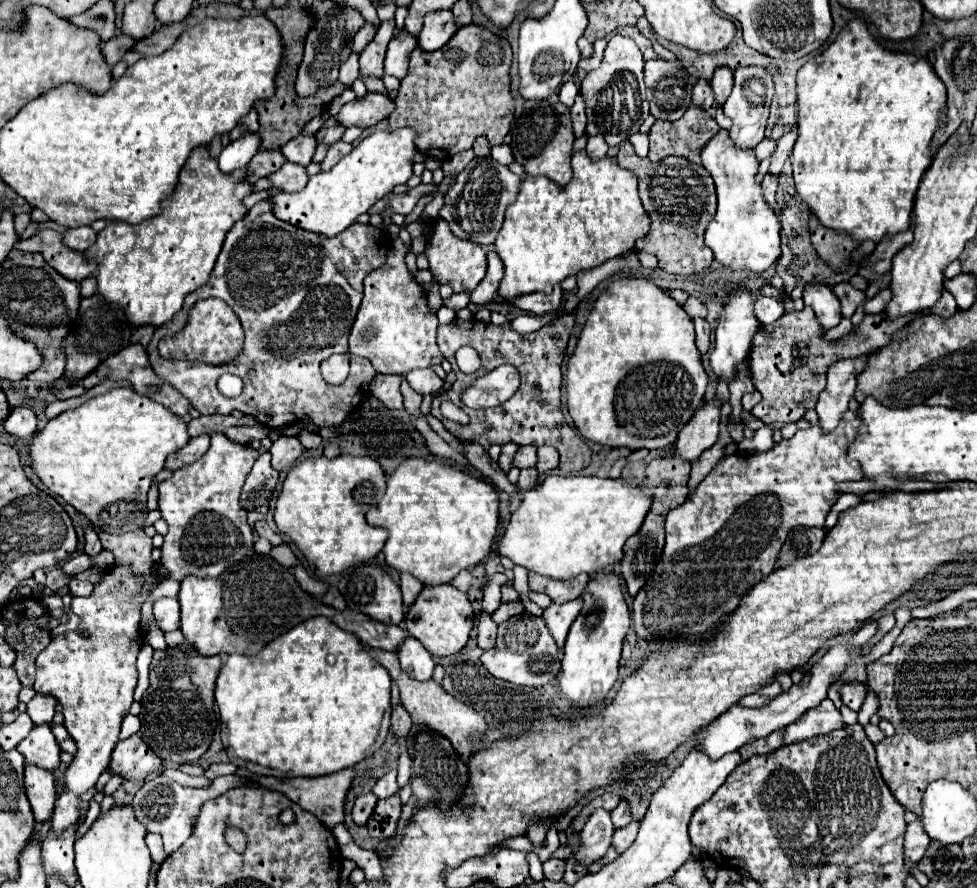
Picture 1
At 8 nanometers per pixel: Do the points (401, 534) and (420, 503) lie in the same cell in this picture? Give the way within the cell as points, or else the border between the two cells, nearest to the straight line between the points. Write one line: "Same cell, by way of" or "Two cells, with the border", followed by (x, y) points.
Same cell, by way of (409, 518)

